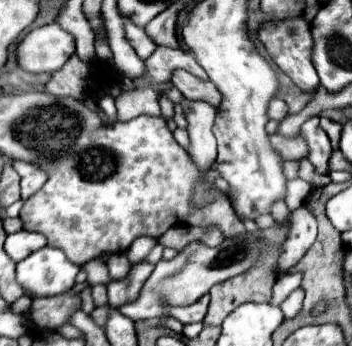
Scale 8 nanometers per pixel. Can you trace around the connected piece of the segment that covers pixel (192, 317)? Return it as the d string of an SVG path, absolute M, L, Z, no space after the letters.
M204 295L202 299L198 299L194 305L190 307L170 307L166 315L172 315L174 319L178 319L180 323L188 325L188 323L198 323L206 317L206 311L208 311L208 301L210 297Z

